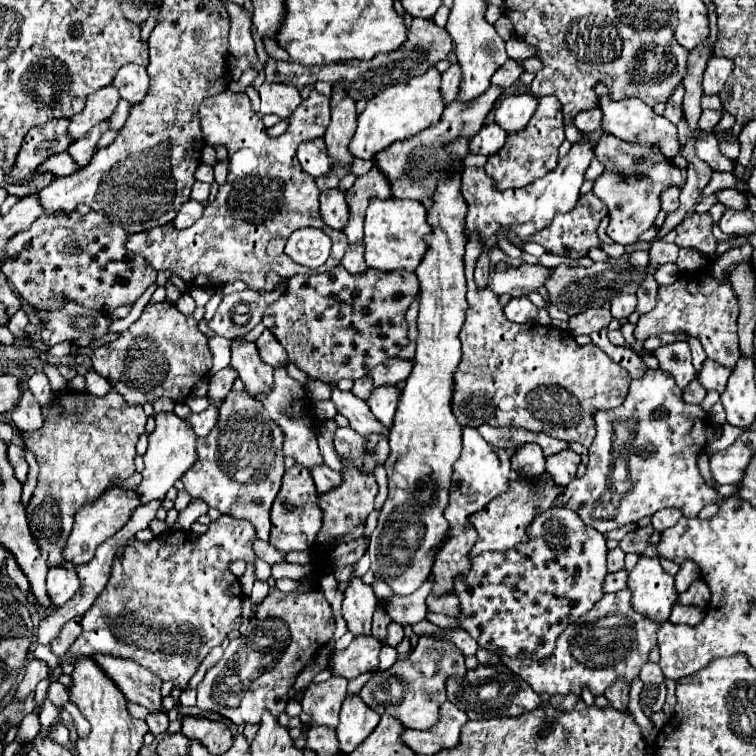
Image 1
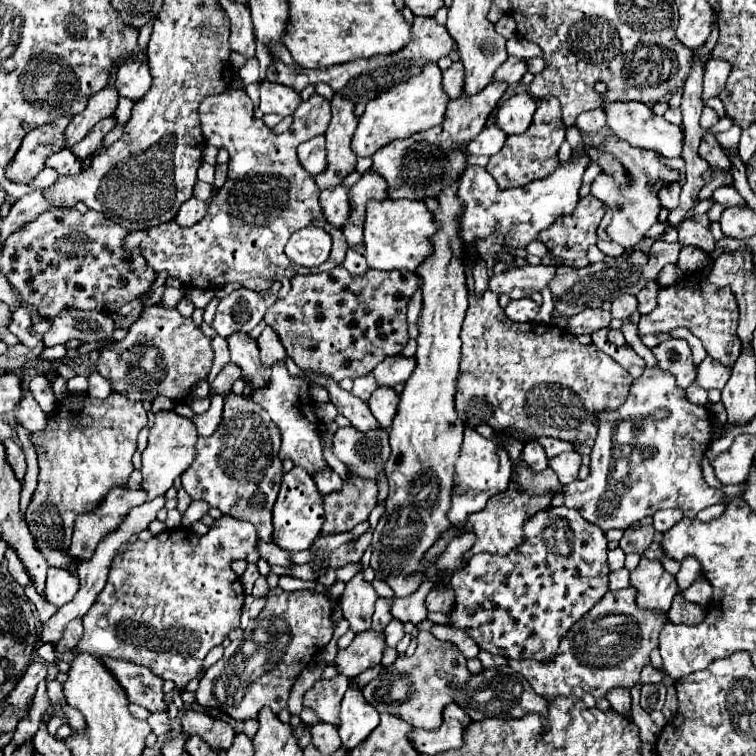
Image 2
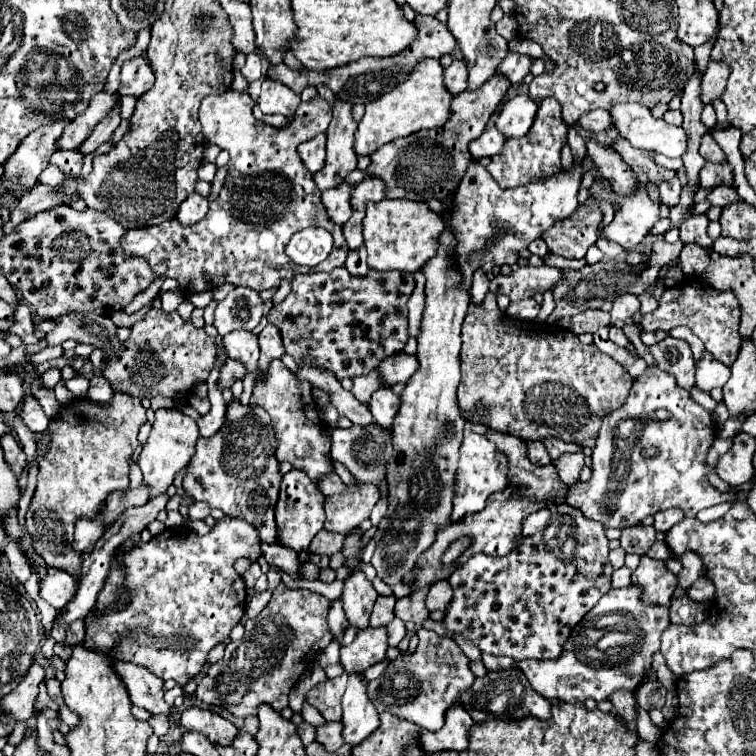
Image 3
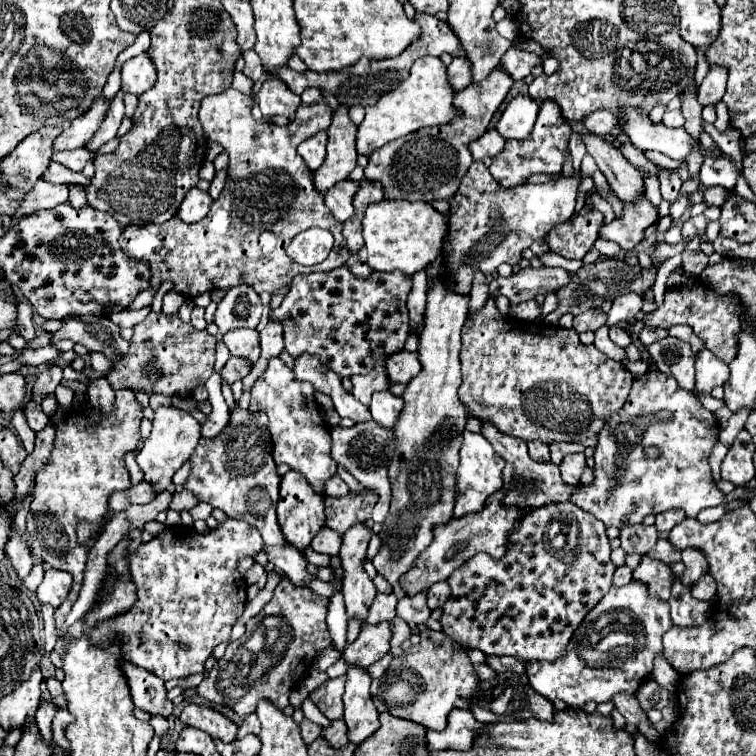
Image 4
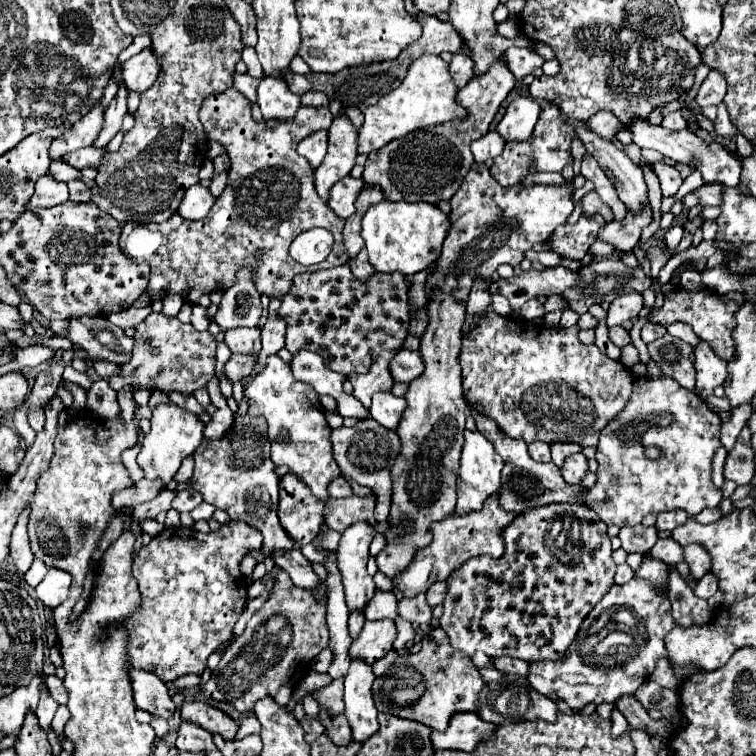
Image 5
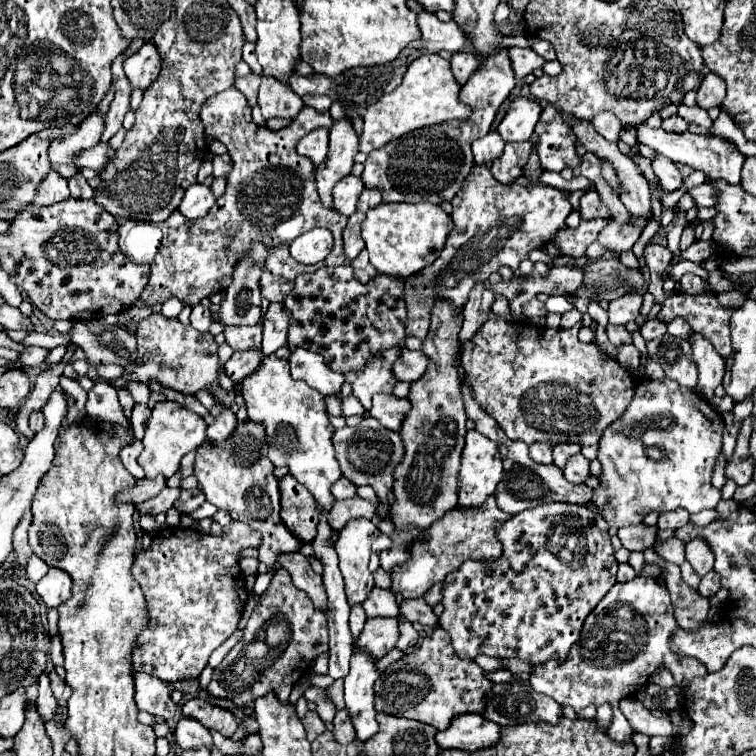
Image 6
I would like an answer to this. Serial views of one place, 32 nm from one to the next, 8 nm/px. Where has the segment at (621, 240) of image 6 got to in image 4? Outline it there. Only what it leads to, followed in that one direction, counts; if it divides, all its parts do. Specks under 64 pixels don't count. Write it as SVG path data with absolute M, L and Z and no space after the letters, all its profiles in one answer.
M640 198L636 204L624 204L624 216L602 226L600 238L616 242L622 250L630 252L642 240L644 230L654 224L658 210L646 200Z

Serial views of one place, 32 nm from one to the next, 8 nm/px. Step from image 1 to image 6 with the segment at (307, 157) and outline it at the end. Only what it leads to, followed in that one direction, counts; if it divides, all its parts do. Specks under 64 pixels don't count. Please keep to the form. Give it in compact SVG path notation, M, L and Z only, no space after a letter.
M322 126L318 130L312 130L310 134L306 134L306 138L298 140L298 154L308 156L316 166L326 158L329 142L329 128Z

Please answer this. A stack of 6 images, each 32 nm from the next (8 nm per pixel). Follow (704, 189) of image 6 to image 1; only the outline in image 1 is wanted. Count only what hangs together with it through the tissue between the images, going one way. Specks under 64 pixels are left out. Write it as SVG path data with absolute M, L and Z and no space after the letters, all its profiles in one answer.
M724 188L716 192L716 198L720 204L724 204L726 208L736 208L736 210L744 210L748 206L748 200L742 192L738 192L736 188Z

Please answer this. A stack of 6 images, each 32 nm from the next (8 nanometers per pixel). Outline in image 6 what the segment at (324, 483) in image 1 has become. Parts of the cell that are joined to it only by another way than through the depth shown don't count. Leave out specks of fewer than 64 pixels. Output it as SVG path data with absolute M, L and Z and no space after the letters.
M342 476L342 478L332 486L332 494L334 494L336 500L354 498L354 496L356 496L356 486L354 486L350 480L346 480L346 478Z

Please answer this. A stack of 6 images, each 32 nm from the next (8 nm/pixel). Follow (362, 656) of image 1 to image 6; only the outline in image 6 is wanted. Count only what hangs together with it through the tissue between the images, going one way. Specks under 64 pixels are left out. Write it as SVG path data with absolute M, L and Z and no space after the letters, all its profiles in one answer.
M368 618L362 634L356 638L356 646L370 652L372 658L382 658L388 654L400 638L400 628L396 618Z

